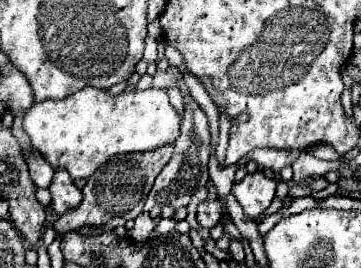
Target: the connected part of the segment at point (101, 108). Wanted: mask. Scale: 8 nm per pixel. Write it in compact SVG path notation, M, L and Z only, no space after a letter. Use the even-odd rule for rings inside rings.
M83 87L65 99L35 103L25 113L23 131L29 135L33 149L37 149L49 161L49 165L69 171L73 179L87 179L113 155L149 151L173 143L179 135L179 123L181 117L169 103L163 89L129 89L111 95L109 89Z

